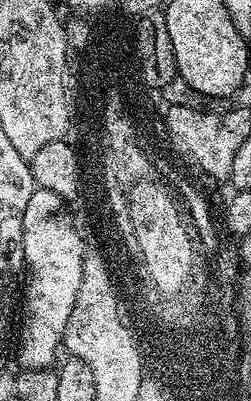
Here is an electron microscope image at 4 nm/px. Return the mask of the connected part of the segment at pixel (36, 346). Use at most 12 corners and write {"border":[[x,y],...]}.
{"border":[[39,188],[22,232],[20,358],[51,367],[83,244],[65,199]]}

